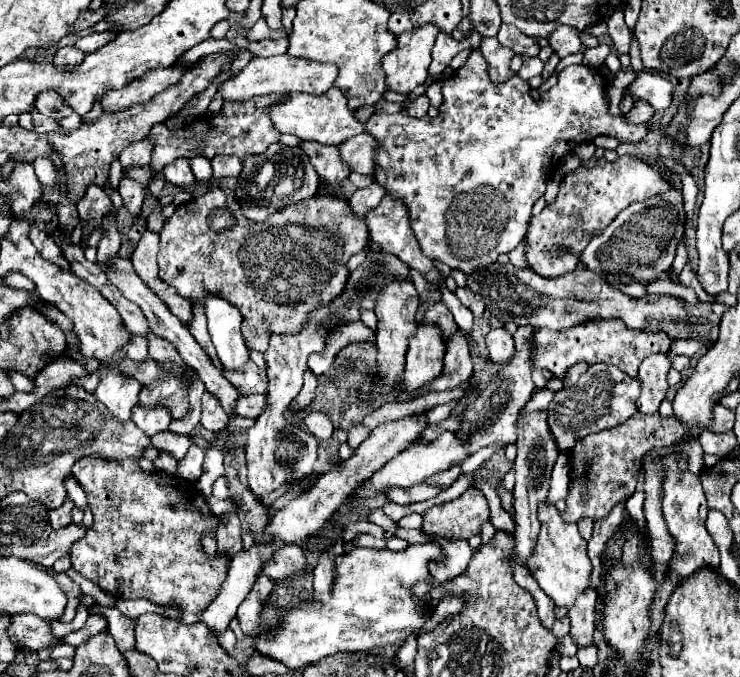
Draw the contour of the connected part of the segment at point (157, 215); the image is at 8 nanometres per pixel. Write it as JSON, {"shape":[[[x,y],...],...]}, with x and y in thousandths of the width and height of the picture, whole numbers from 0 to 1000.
{"shape":[[[214,307],[212,310],[203,315],[203,318],[197,322],[197,338],[203,341],[208,341],[209,344],[216,344],[219,335],[222,334],[223,323],[218,318],[218,309]]]}

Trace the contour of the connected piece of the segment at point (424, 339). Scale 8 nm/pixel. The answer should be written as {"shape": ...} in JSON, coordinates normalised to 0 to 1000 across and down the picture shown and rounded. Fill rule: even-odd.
{"shape":[[[565,480],[549,521],[546,578],[565,578],[568,572],[592,560],[600,542],[600,518],[603,510],[595,486],[584,480]]]}

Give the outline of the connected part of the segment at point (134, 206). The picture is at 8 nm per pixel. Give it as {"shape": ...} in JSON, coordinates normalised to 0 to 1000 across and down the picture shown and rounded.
{"shape":[[[165,264],[162,267],[162,276],[159,276],[165,294],[168,294],[168,303],[173,309],[176,318],[186,318],[189,309],[192,309],[192,297],[195,297],[195,276],[186,270],[186,267],[178,267],[178,264]]]}

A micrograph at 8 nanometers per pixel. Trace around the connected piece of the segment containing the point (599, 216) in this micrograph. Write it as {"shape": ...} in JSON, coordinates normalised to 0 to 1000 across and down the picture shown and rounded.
{"shape":[[[841,229],[832,238],[811,235],[805,247],[795,250],[784,244],[757,267],[757,282],[746,300],[735,306],[730,318],[719,318],[711,347],[711,383],[719,400],[730,409],[757,409],[776,400],[781,380],[803,347],[811,347],[832,318],[857,297],[870,297],[903,279],[900,264],[865,232]]]}

